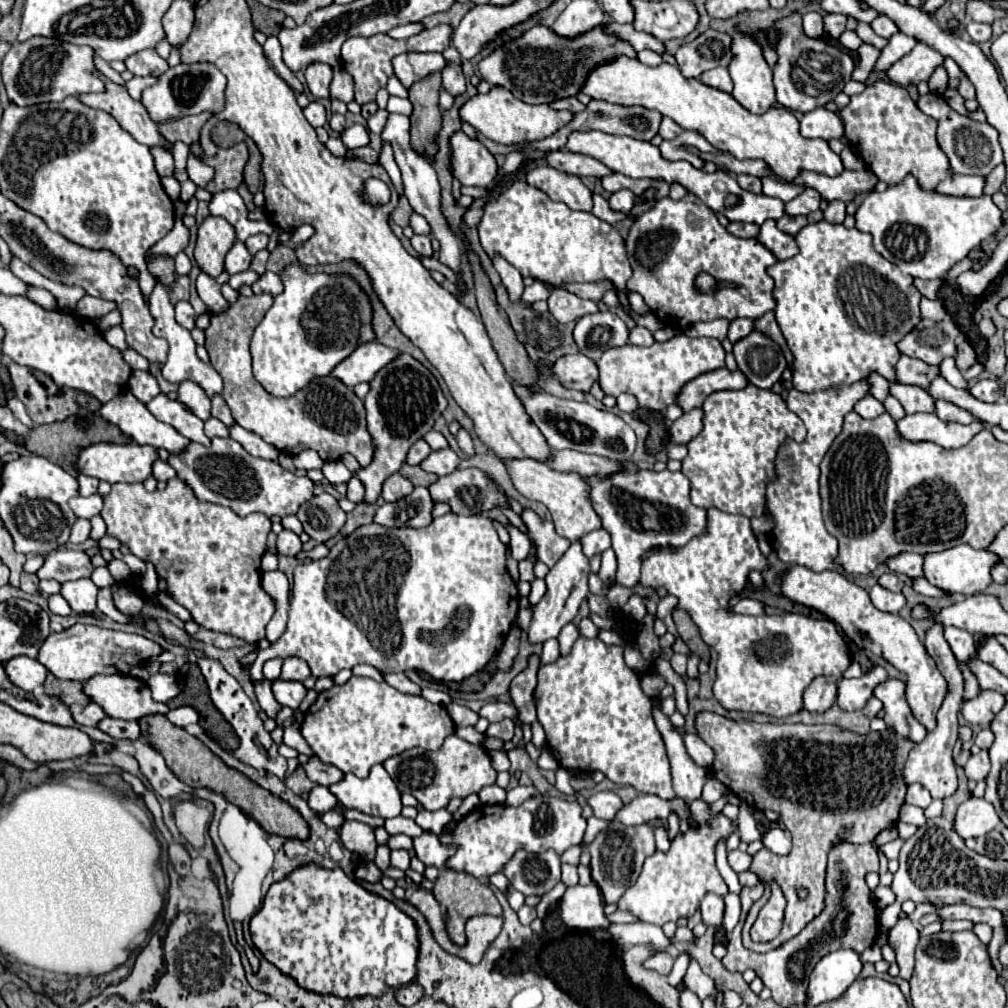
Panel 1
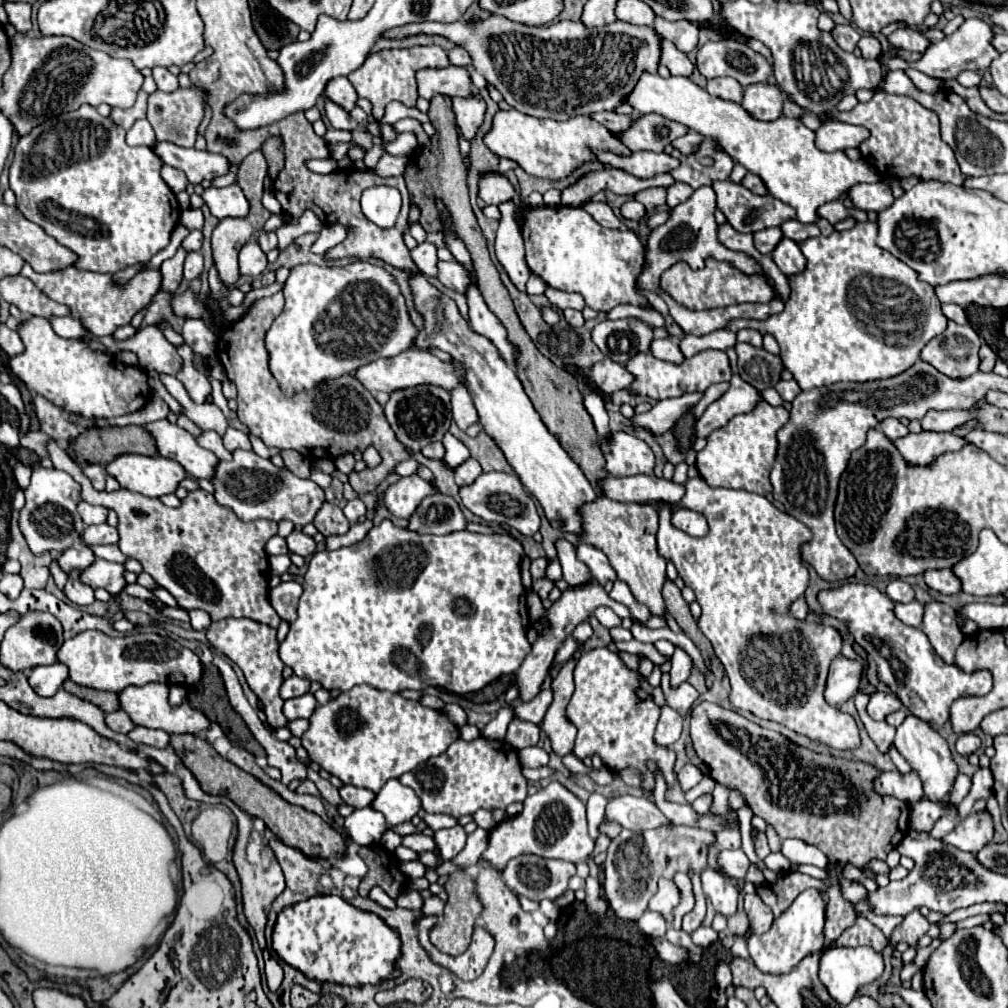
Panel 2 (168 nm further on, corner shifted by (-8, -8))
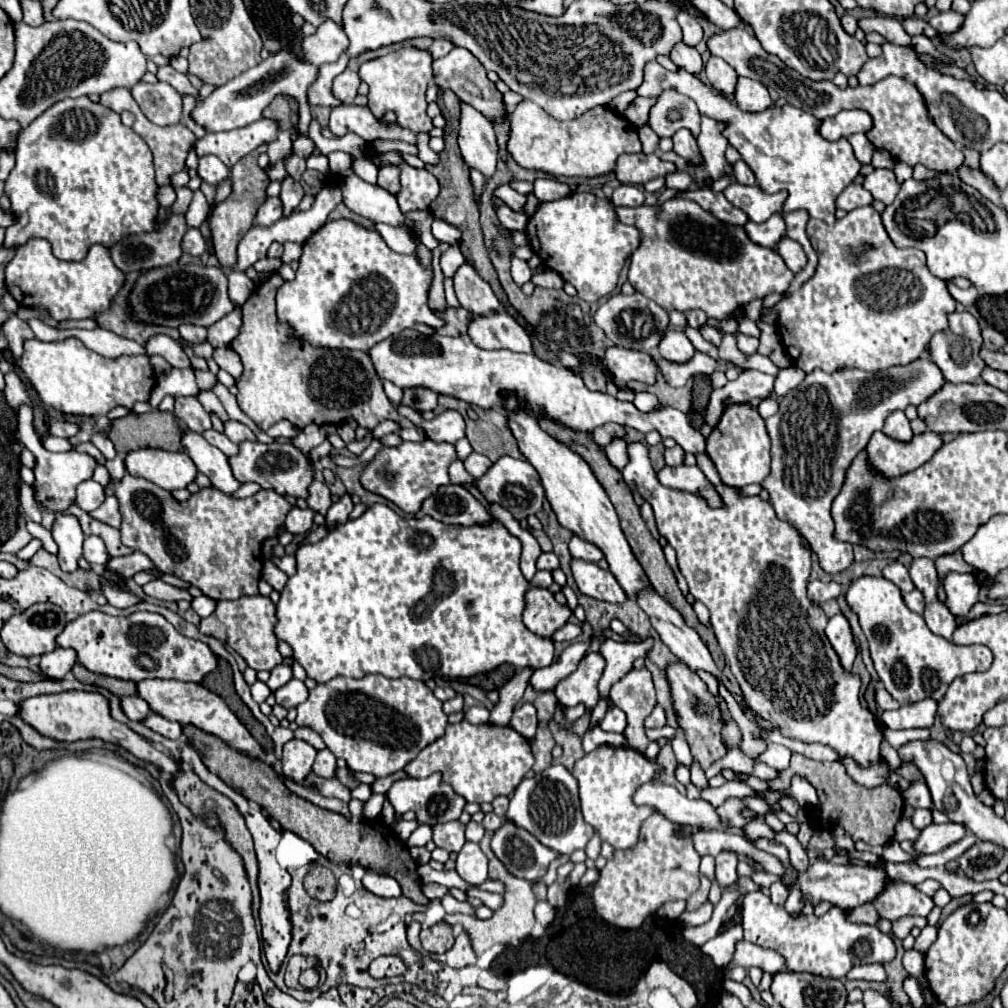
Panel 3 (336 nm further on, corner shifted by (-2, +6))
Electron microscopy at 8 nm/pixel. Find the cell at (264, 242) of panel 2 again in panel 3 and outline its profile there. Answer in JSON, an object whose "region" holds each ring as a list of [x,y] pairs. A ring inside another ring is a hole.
{"region":[[[267,197],[267,201],[257,211],[255,223],[261,225],[261,227],[269,227],[269,225],[273,225],[275,221],[281,219],[281,213],[283,213],[281,199],[279,197]]]}

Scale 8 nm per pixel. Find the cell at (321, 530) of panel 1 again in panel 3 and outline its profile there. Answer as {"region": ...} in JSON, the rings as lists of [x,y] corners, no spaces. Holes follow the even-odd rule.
{"region":[[[313,481],[311,487],[309,487],[309,499],[307,499],[309,507],[315,511],[315,513],[321,513],[325,515],[331,507],[331,493],[327,489],[325,483],[319,483],[319,481]]]}

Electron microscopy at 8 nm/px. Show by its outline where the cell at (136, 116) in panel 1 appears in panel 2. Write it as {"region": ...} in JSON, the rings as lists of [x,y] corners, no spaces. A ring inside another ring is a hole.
{"region":[[[157,143],[155,145],[155,153],[171,167],[177,167],[181,171],[185,171],[189,183],[199,185],[203,179],[217,179],[221,175],[229,173],[229,159],[225,159],[225,155],[217,155],[211,151],[197,151],[193,149],[185,149],[173,143]]]}

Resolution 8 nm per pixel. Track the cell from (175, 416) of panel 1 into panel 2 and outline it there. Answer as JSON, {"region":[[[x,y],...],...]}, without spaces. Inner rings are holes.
{"region":[[[203,431],[203,435],[197,439],[197,443],[209,451],[213,451],[219,459],[223,461],[229,461],[231,459],[231,453],[223,447],[223,441],[221,437],[215,433],[215,431]]]}

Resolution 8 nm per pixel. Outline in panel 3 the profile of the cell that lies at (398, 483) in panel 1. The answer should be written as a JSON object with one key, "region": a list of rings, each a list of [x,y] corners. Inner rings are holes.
{"region":[[[425,439],[423,443],[409,443],[405,441],[399,447],[385,447],[381,449],[375,459],[363,469],[361,485],[377,493],[391,503],[395,503],[405,513],[417,513],[423,499],[433,493],[439,485],[449,485],[447,467],[457,459],[455,447],[451,443],[433,443]]]}

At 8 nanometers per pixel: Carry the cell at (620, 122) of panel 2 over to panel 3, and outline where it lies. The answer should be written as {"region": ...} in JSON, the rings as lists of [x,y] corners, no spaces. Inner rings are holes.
{"region":[[[637,97],[623,113],[621,113],[621,117],[625,117],[625,119],[629,119],[629,123],[633,125],[633,127],[639,127],[639,125],[645,125],[647,123],[647,113],[649,113],[649,109],[651,109],[651,105],[655,103],[655,99],[645,99],[645,97]]]}

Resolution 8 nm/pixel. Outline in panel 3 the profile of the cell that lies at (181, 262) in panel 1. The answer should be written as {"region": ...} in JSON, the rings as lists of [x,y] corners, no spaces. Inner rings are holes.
{"region":[[[187,229],[185,237],[181,241],[181,249],[185,255],[193,255],[193,257],[199,257],[207,249],[207,243],[205,243],[203,235],[199,233],[199,229]]]}

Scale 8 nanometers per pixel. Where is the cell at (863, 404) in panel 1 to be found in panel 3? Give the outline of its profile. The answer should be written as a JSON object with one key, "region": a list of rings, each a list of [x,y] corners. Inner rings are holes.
{"region":[[[895,411],[887,417],[883,433],[893,437],[893,439],[899,439],[899,441],[907,441],[907,439],[913,437],[913,431],[909,427],[909,419],[905,417],[903,411]]]}

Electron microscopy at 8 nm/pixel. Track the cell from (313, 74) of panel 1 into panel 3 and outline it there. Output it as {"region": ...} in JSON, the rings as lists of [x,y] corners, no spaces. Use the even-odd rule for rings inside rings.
{"region":[[[347,67],[341,75],[335,77],[335,81],[333,81],[333,93],[335,93],[337,99],[341,99],[343,103],[349,105],[355,99],[355,95],[357,95],[359,83],[361,83],[359,75]]]}

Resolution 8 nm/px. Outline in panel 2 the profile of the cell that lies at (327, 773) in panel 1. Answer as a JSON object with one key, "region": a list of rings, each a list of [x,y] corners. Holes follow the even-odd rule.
{"region":[[[345,785],[339,789],[341,791],[341,797],[347,805],[355,807],[355,809],[361,809],[361,807],[367,807],[369,803],[373,803],[375,799],[375,793],[369,791],[369,789],[359,789],[359,787],[353,787],[353,785]]]}

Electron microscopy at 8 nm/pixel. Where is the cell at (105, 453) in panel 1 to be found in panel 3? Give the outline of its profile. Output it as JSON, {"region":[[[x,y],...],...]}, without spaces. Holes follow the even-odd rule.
{"region":[[[137,449],[125,455],[125,469],[129,475],[143,477],[167,491],[187,487],[197,467],[185,451],[163,451],[163,449]]]}

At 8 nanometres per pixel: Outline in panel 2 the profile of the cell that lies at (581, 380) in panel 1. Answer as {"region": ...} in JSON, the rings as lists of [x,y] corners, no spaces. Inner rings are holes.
{"region":[[[603,359],[595,363],[591,367],[589,379],[605,395],[613,395],[615,391],[629,389],[633,383],[633,375],[629,375],[629,371],[625,371],[623,365],[613,363],[611,359]]]}

